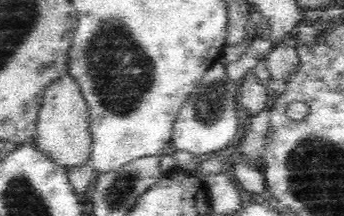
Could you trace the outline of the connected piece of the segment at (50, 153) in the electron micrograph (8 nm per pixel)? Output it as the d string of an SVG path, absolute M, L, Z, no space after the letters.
M68 74L61 76L45 90L36 113L35 130L31 137L31 143L47 156L51 163L60 166L67 173L89 162L92 136L87 105L80 95L79 86Z

